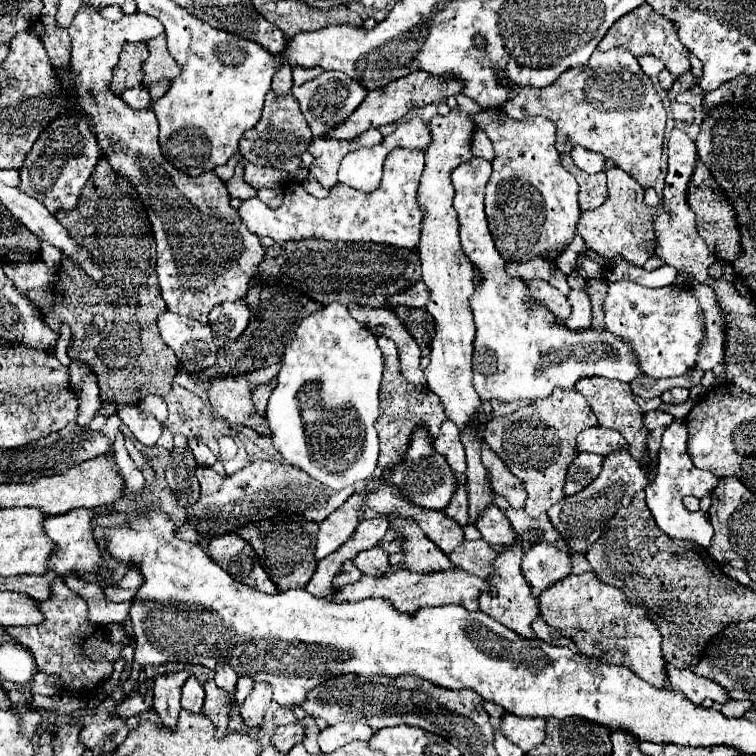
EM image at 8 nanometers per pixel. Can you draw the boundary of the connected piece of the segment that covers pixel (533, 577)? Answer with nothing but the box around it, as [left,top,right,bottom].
[523,543,571,591]

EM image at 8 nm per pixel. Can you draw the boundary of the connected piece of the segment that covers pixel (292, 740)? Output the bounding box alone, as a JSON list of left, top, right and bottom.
[271,725,303,753]

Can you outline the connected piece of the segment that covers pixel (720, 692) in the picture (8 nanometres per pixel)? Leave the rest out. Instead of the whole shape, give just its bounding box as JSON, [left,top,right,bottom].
[665,663,729,703]

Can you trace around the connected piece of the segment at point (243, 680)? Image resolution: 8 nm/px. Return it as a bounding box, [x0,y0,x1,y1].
[235,677,253,705]

